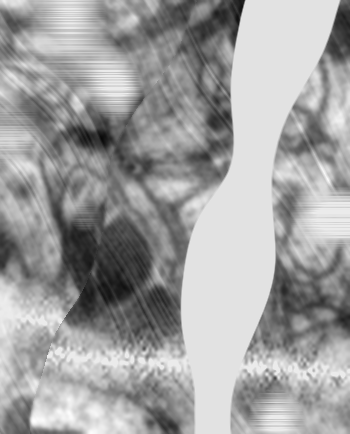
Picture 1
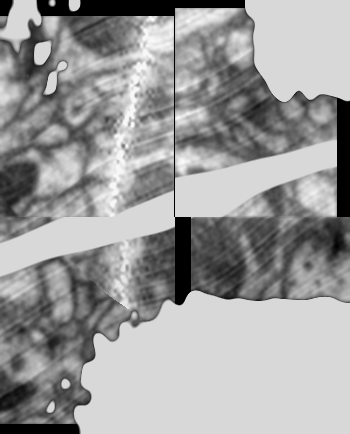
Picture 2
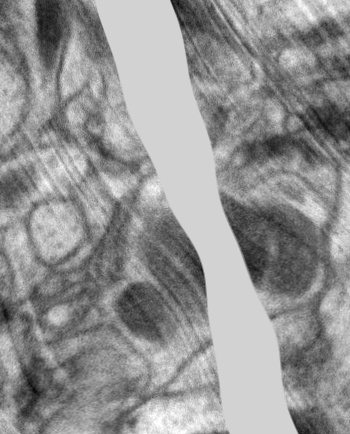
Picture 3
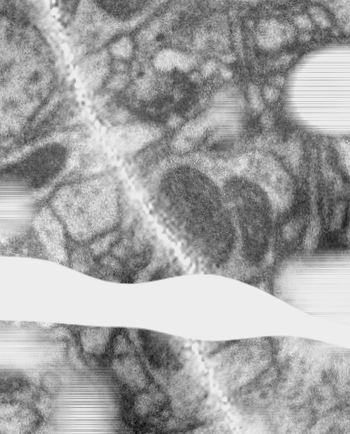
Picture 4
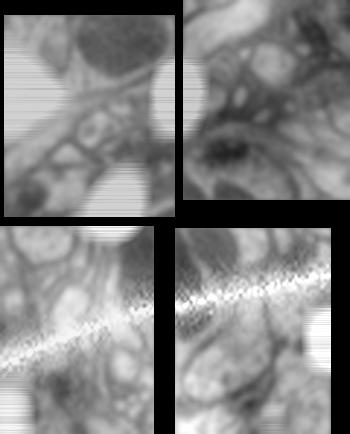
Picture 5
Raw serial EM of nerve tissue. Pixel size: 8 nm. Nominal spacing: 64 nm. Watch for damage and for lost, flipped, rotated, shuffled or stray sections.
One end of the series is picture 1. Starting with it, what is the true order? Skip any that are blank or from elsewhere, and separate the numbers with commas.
1, 3, 4, 2, 5

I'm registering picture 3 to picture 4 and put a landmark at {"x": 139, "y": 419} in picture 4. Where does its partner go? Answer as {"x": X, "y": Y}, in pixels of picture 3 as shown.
{"x": 113, "y": 384}

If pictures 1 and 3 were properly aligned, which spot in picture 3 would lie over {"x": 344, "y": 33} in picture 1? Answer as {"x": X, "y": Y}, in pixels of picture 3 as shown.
{"x": 51, "y": 15}

